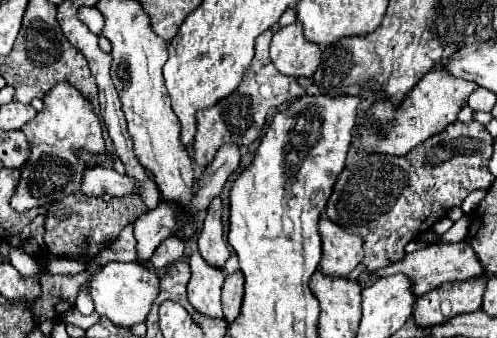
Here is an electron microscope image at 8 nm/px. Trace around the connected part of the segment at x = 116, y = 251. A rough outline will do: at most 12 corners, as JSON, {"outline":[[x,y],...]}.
{"outline":[[133,227],[121,231],[117,241],[93,261],[135,261]]}

